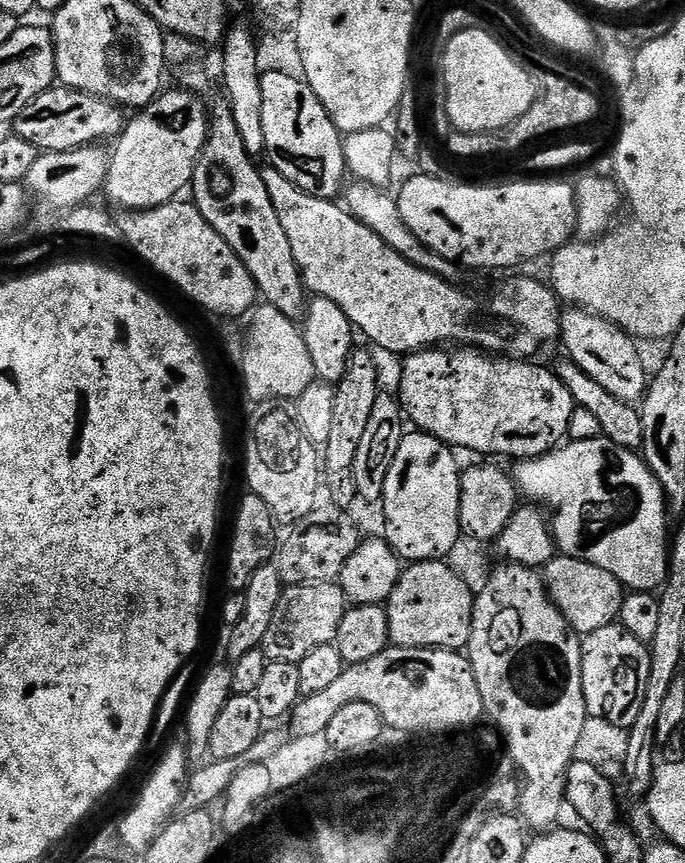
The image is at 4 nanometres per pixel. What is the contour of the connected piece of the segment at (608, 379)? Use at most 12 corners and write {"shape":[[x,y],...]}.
{"shape":[[572,306],[561,315],[567,359],[630,405],[644,360],[617,324]]}

